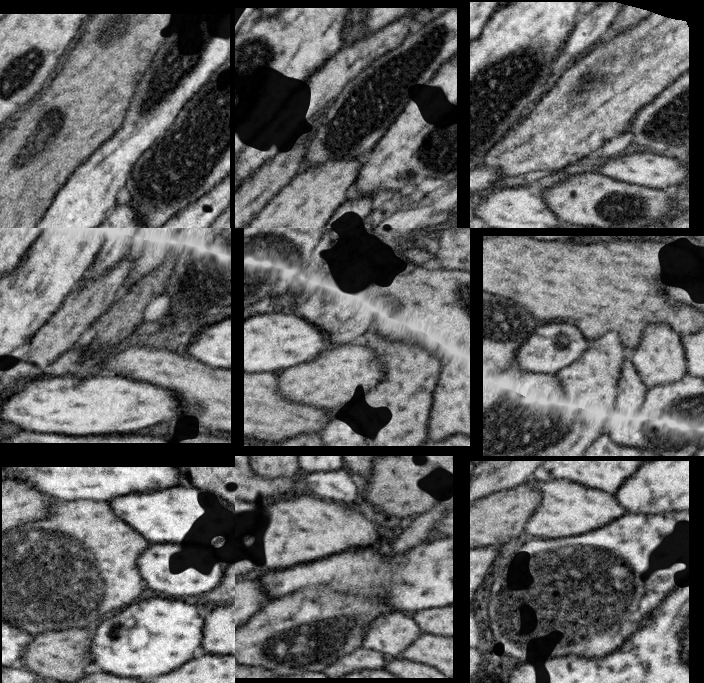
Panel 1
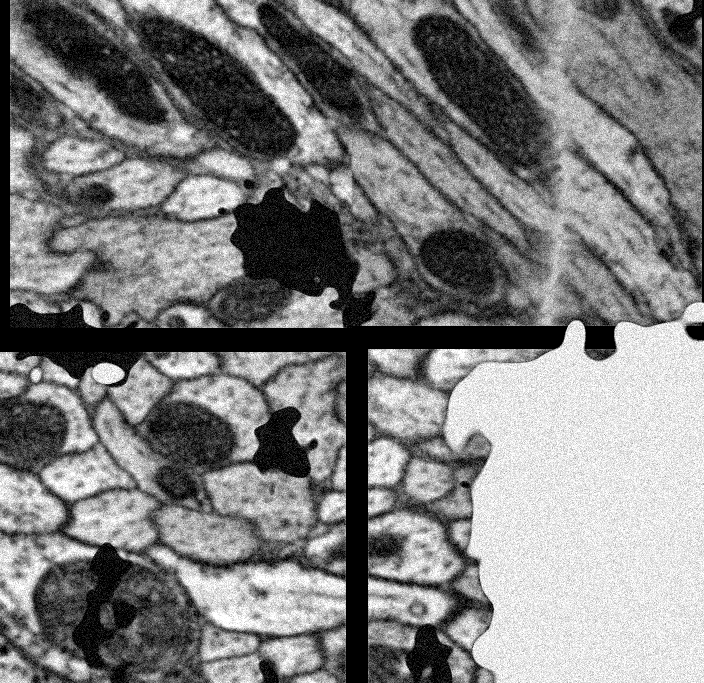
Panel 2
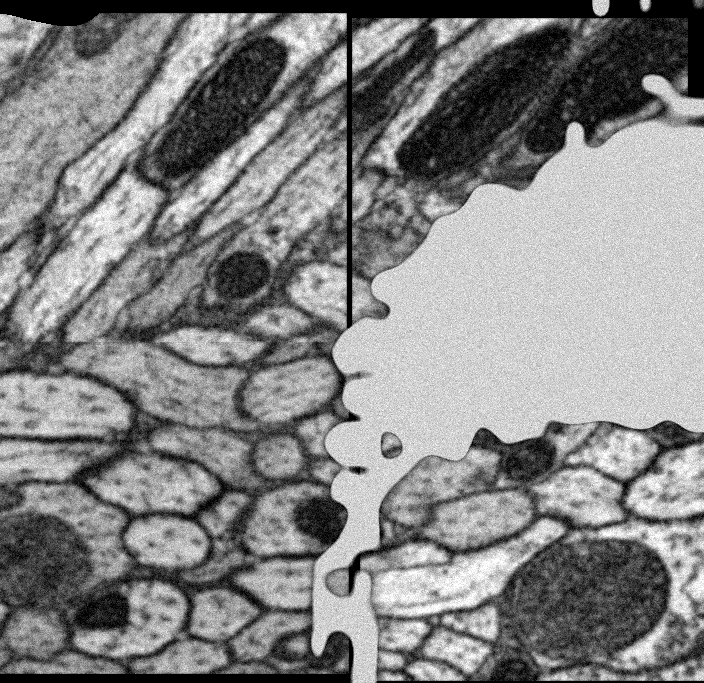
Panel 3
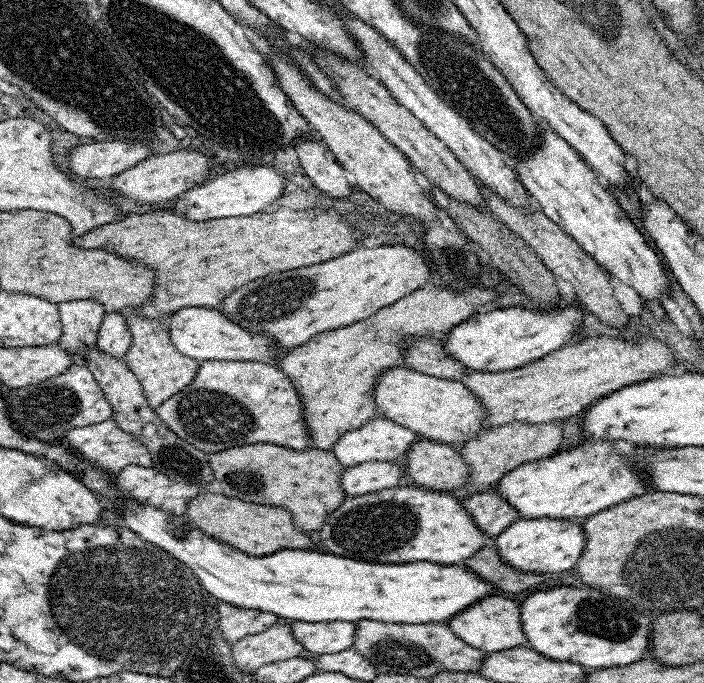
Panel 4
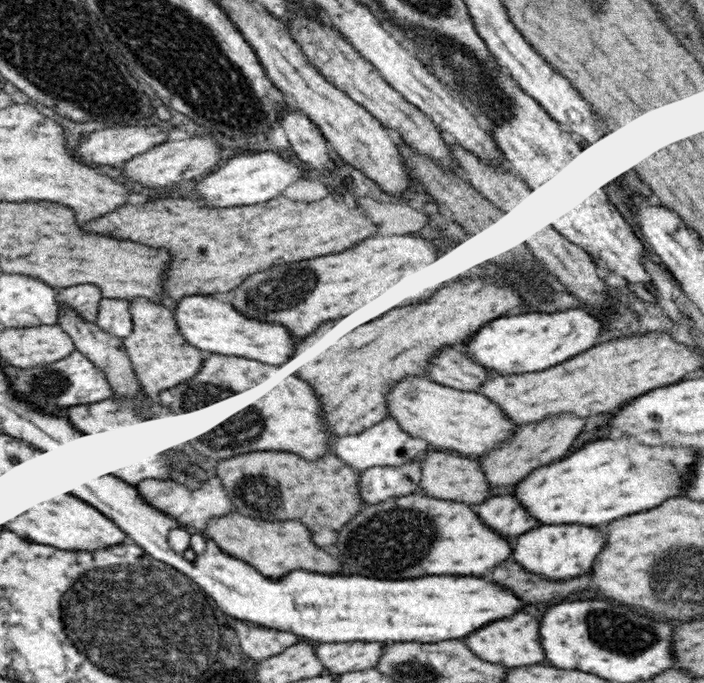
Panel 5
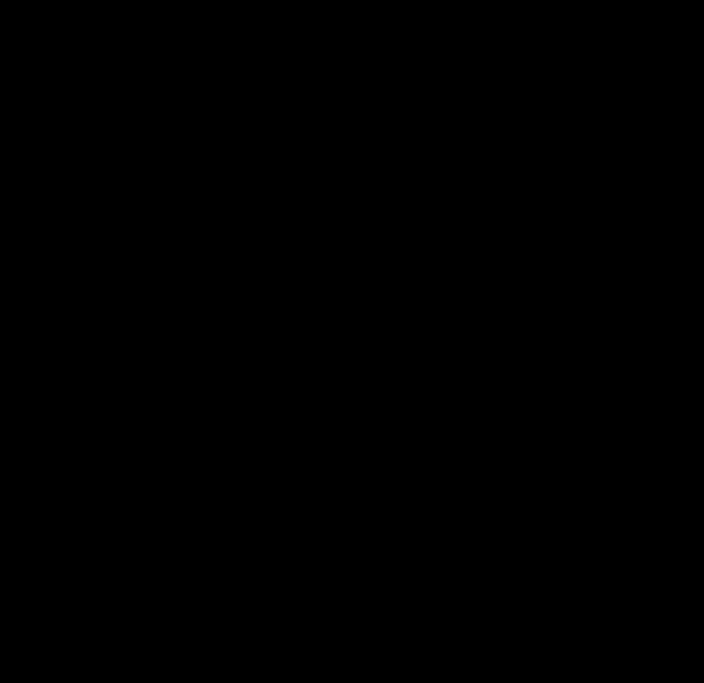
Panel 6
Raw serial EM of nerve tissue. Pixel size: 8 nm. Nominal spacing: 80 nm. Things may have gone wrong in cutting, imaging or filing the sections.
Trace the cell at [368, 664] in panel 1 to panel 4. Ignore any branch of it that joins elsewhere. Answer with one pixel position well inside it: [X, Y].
[352, 664]

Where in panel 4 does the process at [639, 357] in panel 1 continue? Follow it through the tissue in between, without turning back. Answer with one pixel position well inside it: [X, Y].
[81, 320]

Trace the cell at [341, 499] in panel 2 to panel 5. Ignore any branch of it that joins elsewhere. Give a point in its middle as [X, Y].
[376, 484]

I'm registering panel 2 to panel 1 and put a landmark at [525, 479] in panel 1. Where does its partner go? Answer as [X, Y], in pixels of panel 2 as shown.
[146, 494]

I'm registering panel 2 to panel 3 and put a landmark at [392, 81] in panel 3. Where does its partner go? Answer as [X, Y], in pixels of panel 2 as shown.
[303, 56]

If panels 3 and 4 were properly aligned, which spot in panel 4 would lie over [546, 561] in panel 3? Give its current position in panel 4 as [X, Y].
[164, 563]

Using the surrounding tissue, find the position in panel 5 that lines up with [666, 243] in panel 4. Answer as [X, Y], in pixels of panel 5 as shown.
[675, 260]

